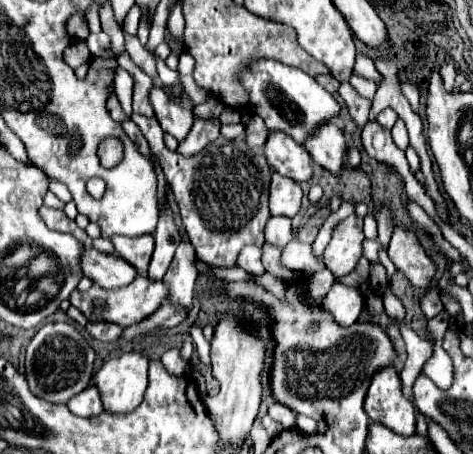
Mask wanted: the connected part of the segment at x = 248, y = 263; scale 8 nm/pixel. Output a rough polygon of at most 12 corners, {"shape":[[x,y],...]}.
{"shape":[[245,247],[237,265],[247,273],[263,275],[261,249]]}

